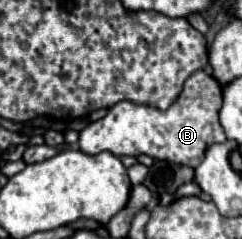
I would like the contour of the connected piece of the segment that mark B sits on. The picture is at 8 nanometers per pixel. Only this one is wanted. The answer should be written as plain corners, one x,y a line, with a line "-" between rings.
196,71
186,79
180,97
170,109
160,111
148,105
120,101
108,109
106,117
92,121
80,131
78,147
86,155
110,151
118,157
122,155
138,157
144,153
160,161
198,167
202,161
202,153
208,145
226,141
224,129
218,121
220,107
222,107
222,87
214,77
206,75
204,71

